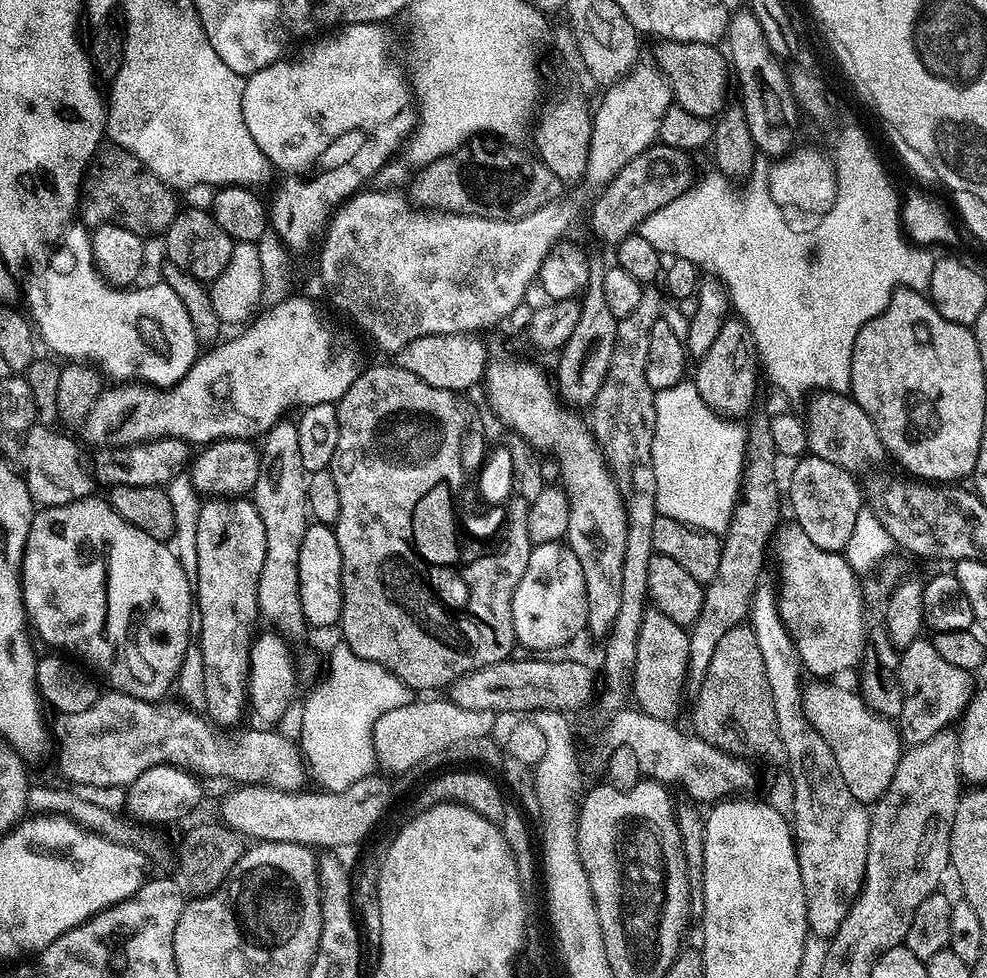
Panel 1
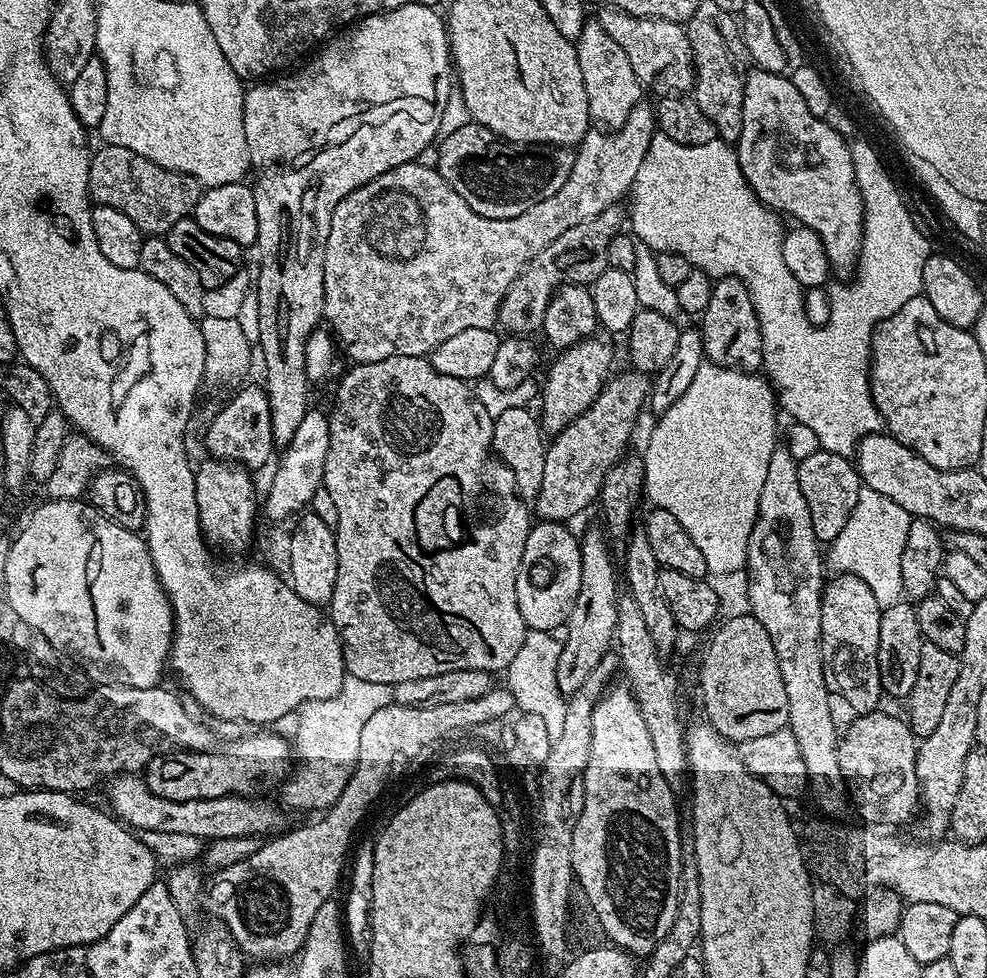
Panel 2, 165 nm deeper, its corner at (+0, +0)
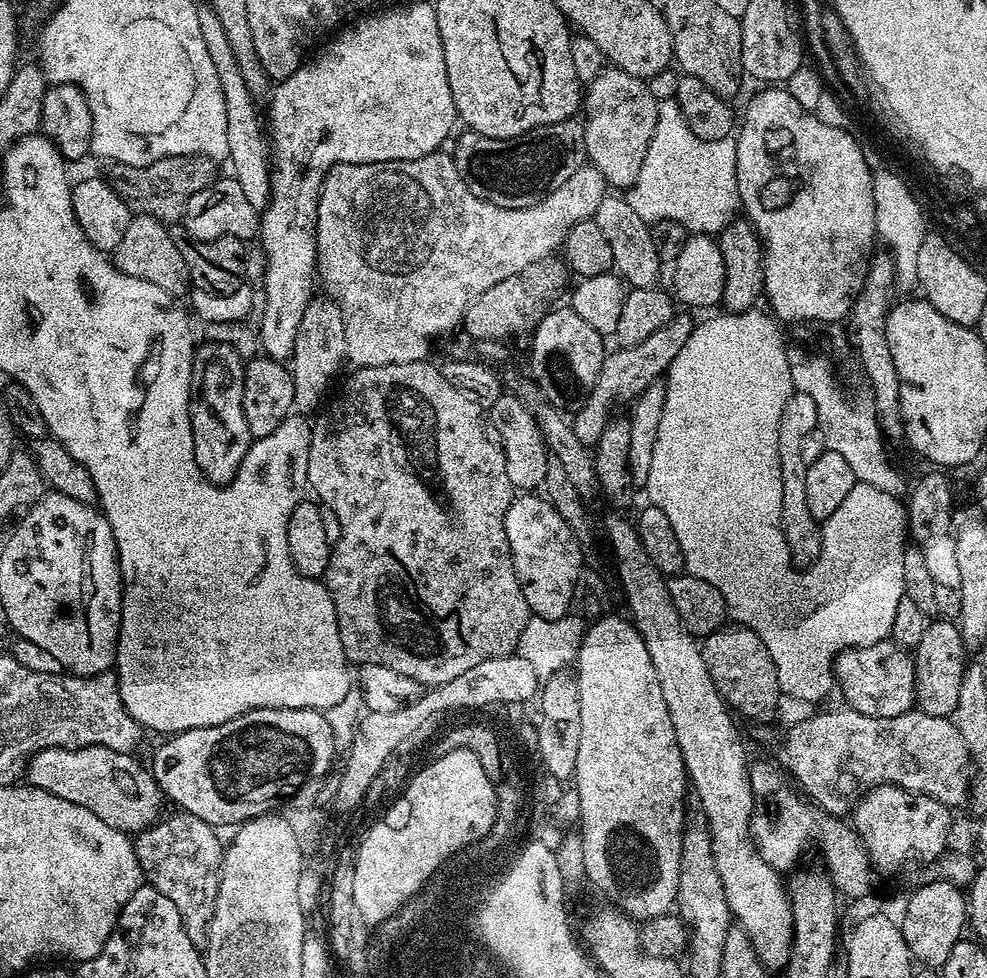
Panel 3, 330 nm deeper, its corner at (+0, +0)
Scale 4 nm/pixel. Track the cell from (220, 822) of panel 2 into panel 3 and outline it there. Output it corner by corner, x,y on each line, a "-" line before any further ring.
86,746
85,748
47,748
35,752
29,759
26,769
26,780
31,787
46,790
58,798
66,798
66,802
74,802
74,806
86,806
90,814
98,814
106,826
114,826
120,832
135,834
151,828
161,819
165,811
166,797
160,791
155,778
147,767
136,761
135,755
110,750
106,746

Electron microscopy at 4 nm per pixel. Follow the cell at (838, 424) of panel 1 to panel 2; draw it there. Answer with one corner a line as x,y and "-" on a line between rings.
881,430
862,438
854,463
860,473
860,483
863,487
882,494
882,498
890,498
890,502
902,506
902,510
906,510
909,517
932,521
936,514
958,516
958,508
948,510
942,506
942,502
960,502
960,496
944,496
940,484
942,476
953,476
955,471
930,466
926,458
889,436
887,431

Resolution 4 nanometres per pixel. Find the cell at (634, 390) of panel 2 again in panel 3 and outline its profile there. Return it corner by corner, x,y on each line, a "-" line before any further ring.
676,314
673,315
670,322
666,322
666,326
654,330
654,334
650,334
650,338
638,342
638,346
617,347
616,352
609,351
605,355
602,370
598,374
598,382
594,382
594,390
590,390
584,403
575,409
574,415
571,417
574,434
582,443
589,446
595,445
596,439
600,437
602,430
606,430
609,420
614,415
612,407
615,404
625,403
624,405
627,405
640,396
642,390
646,390
646,386
650,386
650,382
654,382
667,373
674,358
678,358
678,350
682,350
682,346
686,346
686,338
690,338
693,327
694,320
688,316

